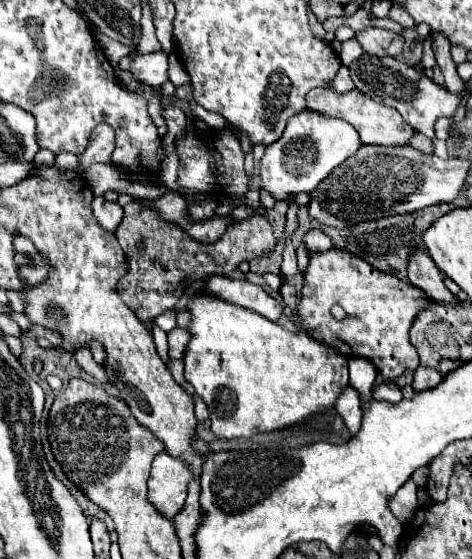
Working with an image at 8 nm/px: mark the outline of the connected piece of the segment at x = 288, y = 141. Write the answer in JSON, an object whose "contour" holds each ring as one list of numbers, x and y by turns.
{"contour":[[305,109,299,115,293,115,287,123,283,137,269,145,261,159,261,187,269,191,277,201,287,199,303,191,313,191,337,165,351,157,361,147,357,131,343,119,323,117,315,111]]}

